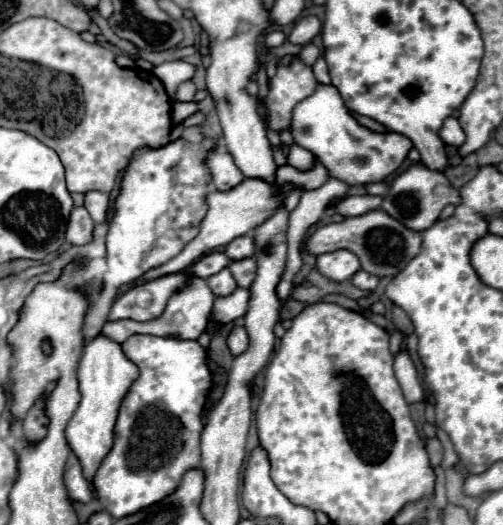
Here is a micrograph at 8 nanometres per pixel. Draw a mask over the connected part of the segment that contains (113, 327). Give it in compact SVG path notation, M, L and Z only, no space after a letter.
M188 274L188 280L184 284L184 288L172 292L168 306L164 310L164 314L156 320L150 322L132 322L132 320L118 320L118 322L106 322L102 328L102 334L114 342L124 342L130 334L154 334L154 336L178 336L178 338L190 338L196 340L208 326L208 318L212 312L212 304L214 304L214 292L210 290L210 286L206 284L204 278L198 278L196 274Z

